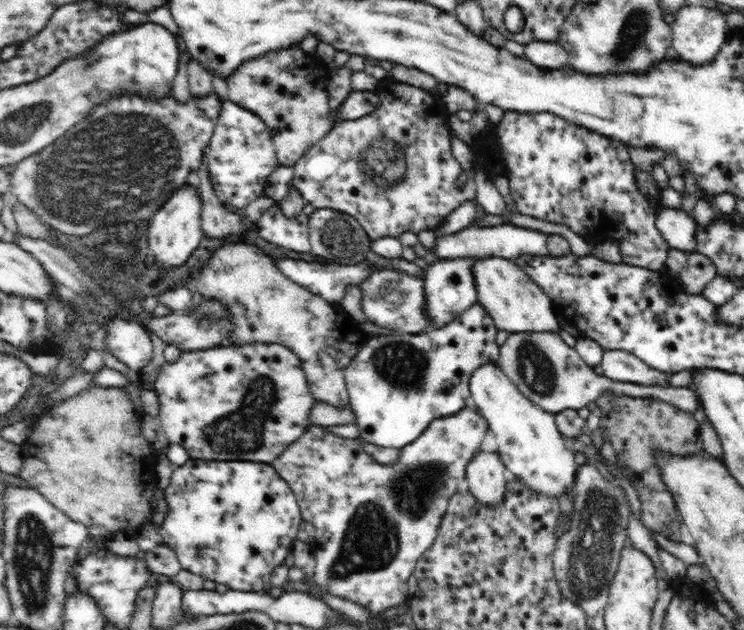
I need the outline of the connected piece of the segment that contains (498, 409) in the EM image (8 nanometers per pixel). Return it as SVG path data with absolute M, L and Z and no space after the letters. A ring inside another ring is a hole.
M496 363L481 364L470 375L469 389L477 406L477 416L488 421L498 444L497 452L516 480L558 499L576 480L575 451L558 430L554 413L546 412L520 393L508 375Z

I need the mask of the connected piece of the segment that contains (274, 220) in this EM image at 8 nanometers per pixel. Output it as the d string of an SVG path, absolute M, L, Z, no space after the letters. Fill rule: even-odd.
M277 204L260 216L255 228L262 239L272 244L297 253L312 253L308 222L309 216L303 213L292 219L287 218Z

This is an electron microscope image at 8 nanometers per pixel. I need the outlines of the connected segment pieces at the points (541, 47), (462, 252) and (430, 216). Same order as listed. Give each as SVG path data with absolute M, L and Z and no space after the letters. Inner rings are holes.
M529 42L524 45L523 56L543 70L556 70L568 65L568 53L558 42Z
M504 223L489 228L478 228L474 225L456 234L438 238L438 244L433 246L426 262L432 263L439 259L480 259L481 257L498 257L504 259L518 259L523 255L562 257L571 254L570 245L564 236L558 234L544 234L528 228L520 228L514 224Z
M392 78L380 79L377 81L375 87L376 93L380 95L380 104L376 106L374 112L369 112L366 116L361 116L356 120L340 121L333 125L330 132L324 138L318 141L318 144L311 146L293 166L294 180L293 186L295 186L300 192L300 195L304 197L304 201L314 207L314 209L328 208L337 212L342 212L353 216L353 218L361 225L361 228L368 234L368 237L372 240L384 238L390 236L392 238L399 238L404 232L412 232L418 235L418 232L424 230L434 231L442 225L446 217L454 212L461 204L466 201L472 201L477 194L476 186L474 186L474 180L470 178L466 182L466 186L460 189L456 185L456 179L462 174L462 165L456 160L456 157L452 154L450 137L451 129L449 125L450 112L448 107L445 106L441 95L436 92L425 91L422 88L418 88L414 85L398 82Z

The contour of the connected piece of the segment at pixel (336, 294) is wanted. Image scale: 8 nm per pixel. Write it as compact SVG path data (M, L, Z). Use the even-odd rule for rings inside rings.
M289 258L276 260L275 264L290 280L336 305L344 298L348 286L358 286L375 271L367 259L354 266Z

